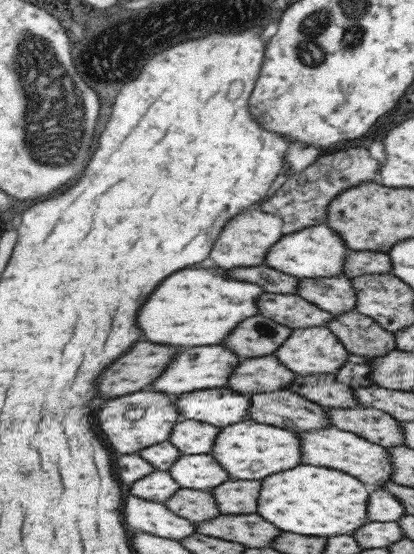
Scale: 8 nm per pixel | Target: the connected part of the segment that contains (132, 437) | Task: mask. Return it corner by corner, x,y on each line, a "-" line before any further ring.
136,391
104,403
104,407
96,413
96,427
114,454
136,454
149,445
166,441
171,436
170,421
174,427
180,419
178,409
165,393

